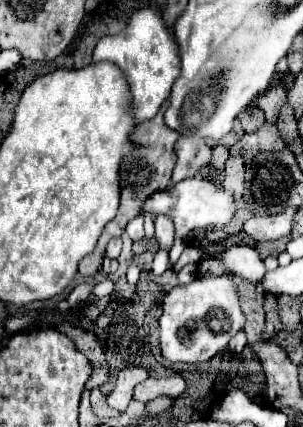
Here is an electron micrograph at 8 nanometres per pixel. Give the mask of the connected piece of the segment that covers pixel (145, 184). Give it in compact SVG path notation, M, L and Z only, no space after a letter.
M164 102L164 106L160 108L160 112L158 112L154 118L150 118L150 120L138 124L136 130L134 130L134 136L132 136L132 138L134 138L136 142L140 142L144 148L140 148L138 152L130 154L130 158L124 158L124 162L122 162L122 198L120 198L120 210L118 210L116 218L104 228L104 232L102 232L98 244L96 244L96 250L94 250L92 254L88 254L88 256L80 262L80 270L78 270L78 272L80 272L82 276L86 276L86 278L94 276L94 274L100 270L102 258L104 258L104 252L106 252L106 244L110 242L110 238L120 236L122 230L126 228L126 224L128 224L132 218L138 216L138 212L140 212L140 208L142 208L142 202L144 202L152 192L164 190L164 188L168 188L168 186L172 184L170 178L172 178L172 170L174 170L174 166L176 166L174 142L180 138L180 134L178 134L176 130L170 130L170 128L164 124L166 106L168 106L168 102Z

